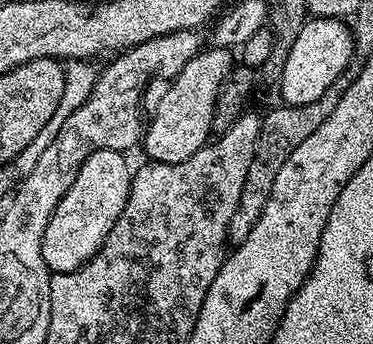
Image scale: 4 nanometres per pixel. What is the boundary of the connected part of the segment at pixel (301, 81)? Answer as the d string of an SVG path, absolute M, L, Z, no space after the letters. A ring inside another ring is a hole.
M312 16L308 18L290 49L282 80L278 87L281 101L294 106L306 106L306 102L318 102L330 85L337 80L338 74L346 70L352 61L352 51L356 40L352 37L352 29L344 20Z

